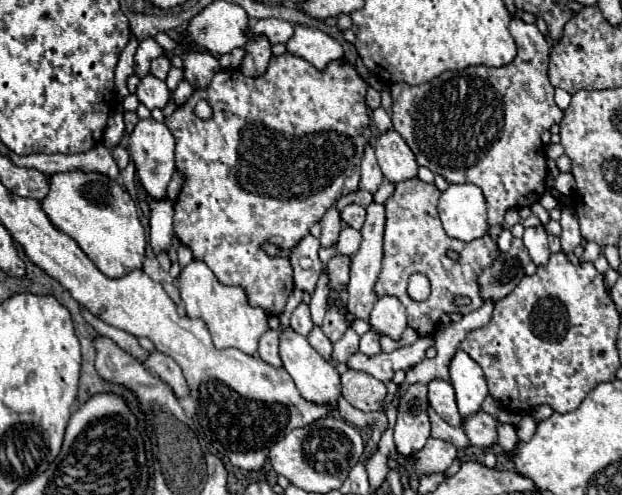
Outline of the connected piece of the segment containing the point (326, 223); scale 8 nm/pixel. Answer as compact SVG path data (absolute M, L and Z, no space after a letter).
M335 206L329 208L329 210L325 212L325 216L321 218L321 222L319 222L319 224L321 224L321 236L319 236L319 242L321 242L323 248L331 248L331 246L337 244L339 232L341 232L339 220L341 220L341 214L335 210Z

